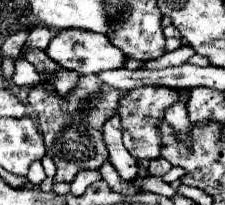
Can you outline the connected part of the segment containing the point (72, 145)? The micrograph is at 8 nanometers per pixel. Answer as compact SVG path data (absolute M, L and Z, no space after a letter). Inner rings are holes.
M83 76L83 84L79 84L77 92L77 110L69 108L71 104L65 100L49 100L49 98L53 96L47 96L47 92L39 88L33 88L29 92L29 106L45 138L47 154L57 164L57 174L53 180L71 182L75 174L81 170L101 168L101 164L107 160L107 148L99 136L99 124L103 124L103 120L111 116L111 112L115 112L119 90L103 88L103 84L95 80L95 76Z

